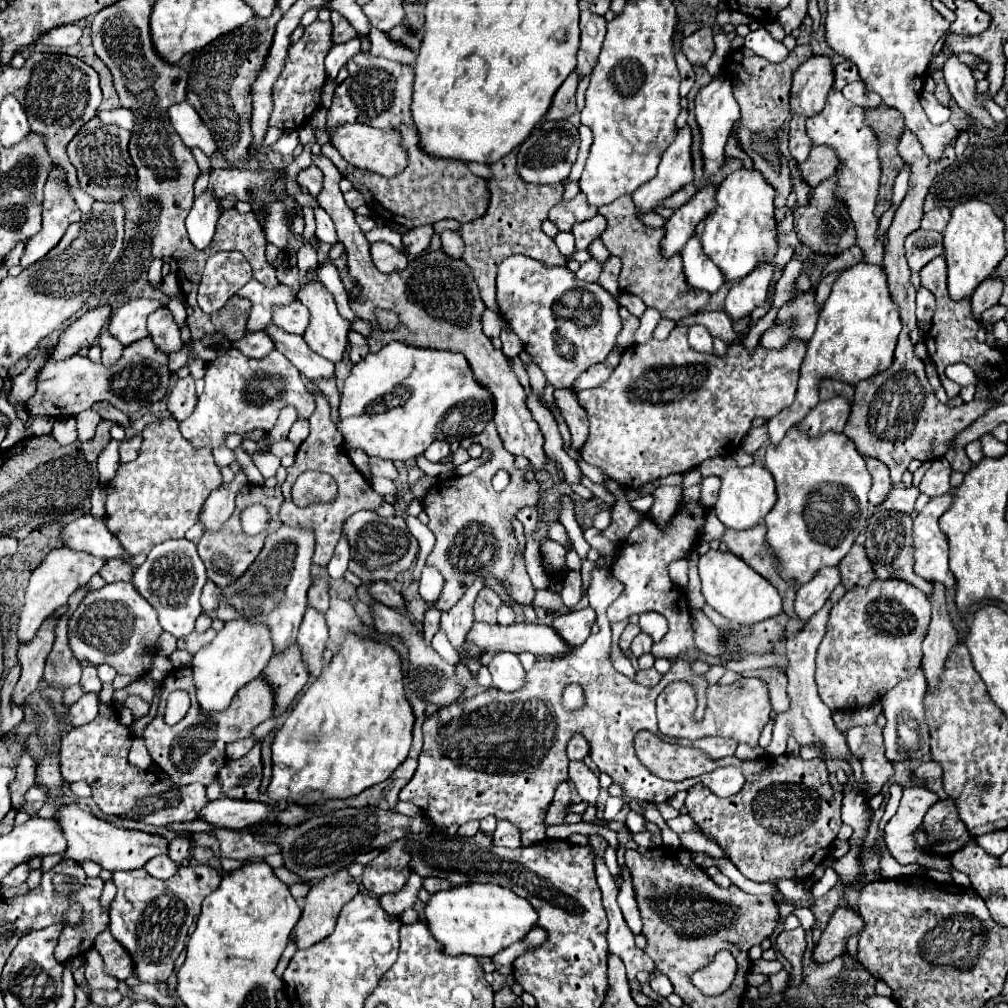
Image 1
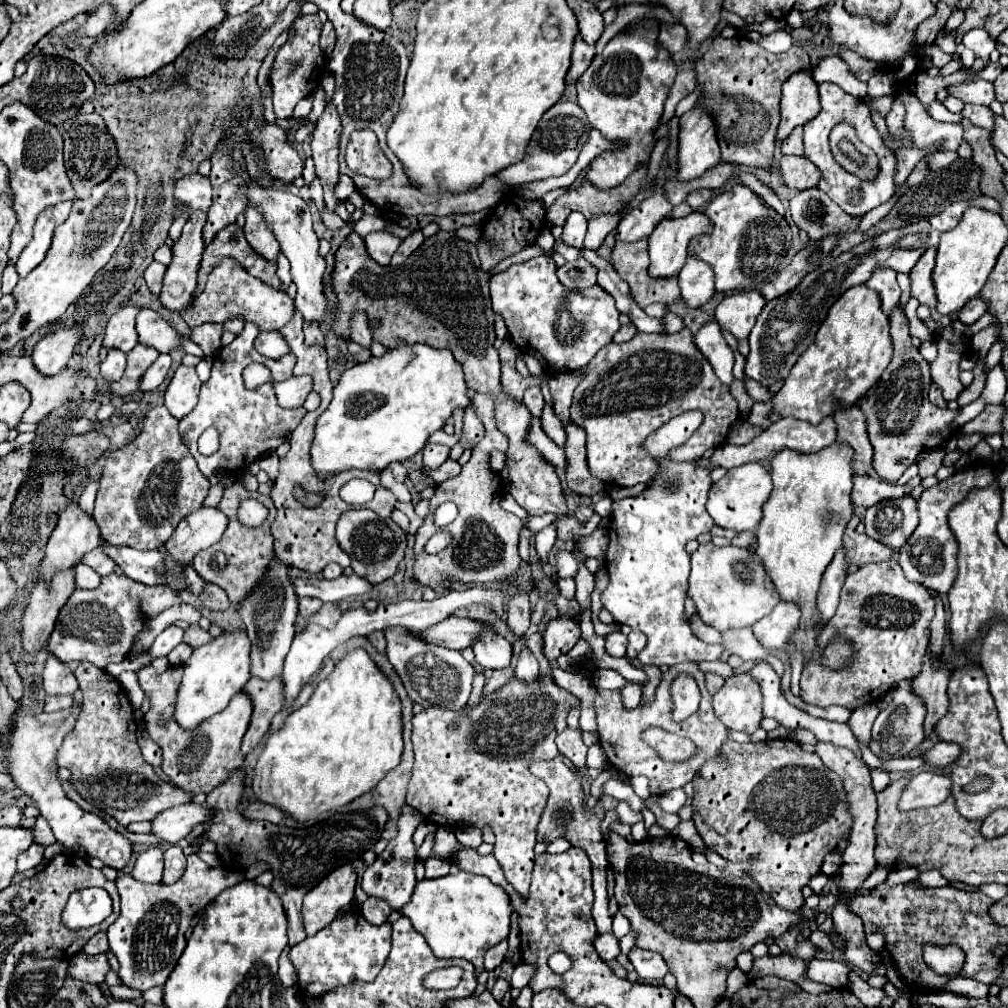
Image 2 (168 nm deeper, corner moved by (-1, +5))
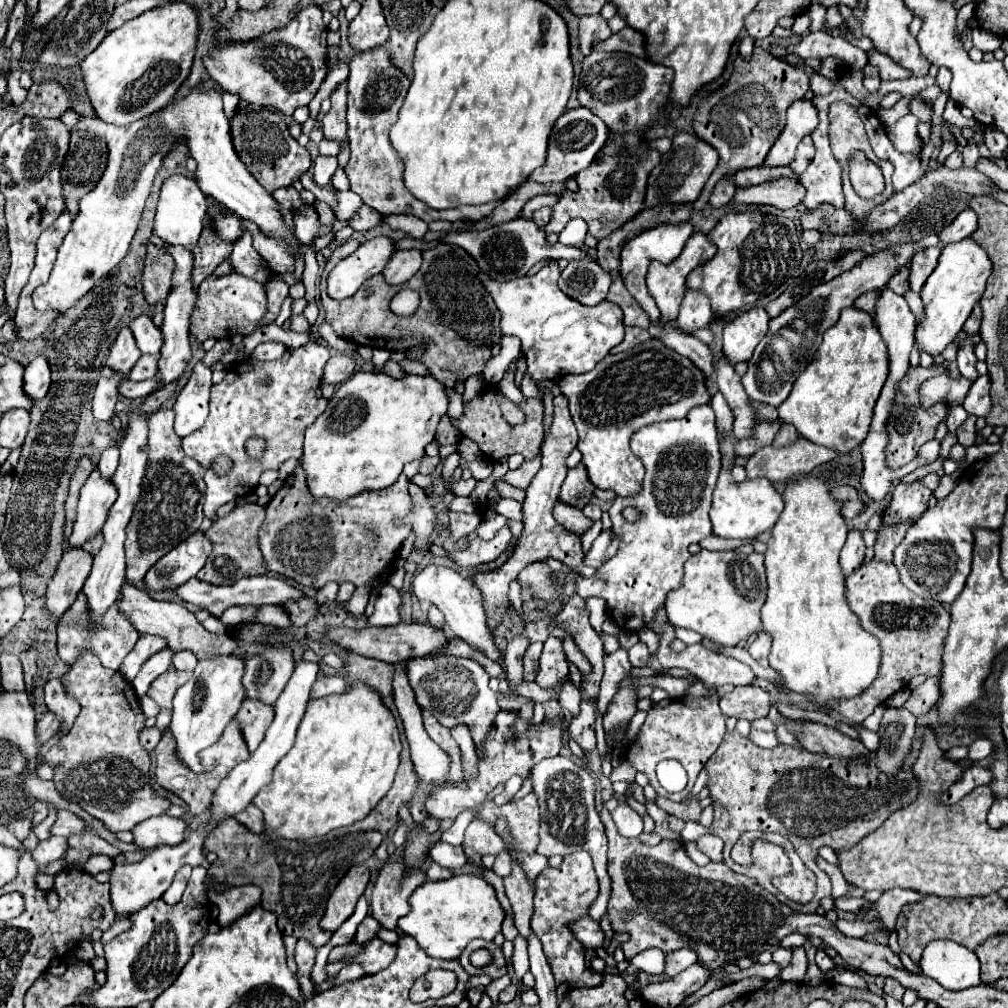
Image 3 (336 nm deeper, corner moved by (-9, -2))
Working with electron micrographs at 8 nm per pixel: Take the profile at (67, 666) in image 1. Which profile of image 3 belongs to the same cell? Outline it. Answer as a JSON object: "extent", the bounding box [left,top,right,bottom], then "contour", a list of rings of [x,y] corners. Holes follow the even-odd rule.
{"extent":[45,678,81,730],"contour":[[[53,678],[45,684],[45,704],[51,712],[55,712],[63,718],[65,726],[61,726],[61,730],[71,728],[81,710],[79,702],[67,694],[67,690],[59,678]]]}

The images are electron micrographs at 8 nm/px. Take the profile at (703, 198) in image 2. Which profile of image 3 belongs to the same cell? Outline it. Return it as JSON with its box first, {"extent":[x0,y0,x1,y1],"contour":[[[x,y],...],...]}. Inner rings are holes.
{"extent":[709,178,735,208],"contour":[[[723,178],[723,180],[719,180],[717,186],[713,188],[711,198],[709,198],[709,206],[713,206],[713,208],[727,206],[727,204],[731,202],[733,194],[735,194],[735,186],[733,186],[733,182],[727,180],[727,178]]]}

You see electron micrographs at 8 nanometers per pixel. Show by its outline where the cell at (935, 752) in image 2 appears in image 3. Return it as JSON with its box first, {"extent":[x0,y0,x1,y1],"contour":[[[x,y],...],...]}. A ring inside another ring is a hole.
{"extent":[967,738,993,764],"contour":[[[977,738],[977,740],[969,746],[967,758],[969,758],[973,764],[977,764],[979,760],[987,758],[991,752],[993,752],[993,744],[991,744],[987,738]]]}

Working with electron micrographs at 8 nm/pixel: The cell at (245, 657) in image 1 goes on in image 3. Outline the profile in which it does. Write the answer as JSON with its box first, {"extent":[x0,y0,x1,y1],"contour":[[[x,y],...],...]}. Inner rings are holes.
{"extent":[171,654,245,772],"contour":[[[237,654],[227,656],[213,656],[199,660],[193,678],[183,684],[175,698],[173,698],[173,720],[171,720],[171,734],[177,740],[179,760],[195,772],[203,772],[199,752],[219,740],[225,726],[235,718],[241,702],[245,700],[243,678],[245,674],[245,660]]]}

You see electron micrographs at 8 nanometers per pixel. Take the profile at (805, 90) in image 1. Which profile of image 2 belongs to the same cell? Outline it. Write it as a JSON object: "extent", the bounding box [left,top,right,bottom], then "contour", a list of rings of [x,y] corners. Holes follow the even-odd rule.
{"extent":[777,69,819,141],"contour":[[[809,69],[791,75],[783,83],[781,97],[781,123],[777,127],[777,141],[783,141],[795,127],[805,125],[819,113],[817,83],[811,79]]]}

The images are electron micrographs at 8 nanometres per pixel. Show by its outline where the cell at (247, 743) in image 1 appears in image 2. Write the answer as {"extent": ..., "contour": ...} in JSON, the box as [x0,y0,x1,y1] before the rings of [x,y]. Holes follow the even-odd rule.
{"extent":[243,679,283,755],"contour":[[[249,679],[247,687],[243,687],[243,693],[249,695],[251,703],[253,703],[253,715],[249,721],[249,729],[243,737],[243,755],[247,755],[253,747],[259,745],[259,741],[263,739],[263,735],[269,729],[271,717],[281,709],[283,705],[283,687],[281,687],[281,679],[273,679],[273,681],[261,681],[261,679]]]}

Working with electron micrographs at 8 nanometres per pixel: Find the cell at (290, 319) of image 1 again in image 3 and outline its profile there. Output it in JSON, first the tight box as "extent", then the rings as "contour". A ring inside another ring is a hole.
{"extent":[191,274,267,342],"contour":[[[229,274],[227,278],[217,280],[203,280],[199,286],[199,302],[195,308],[195,314],[191,316],[191,334],[205,342],[207,338],[229,338],[233,334],[251,334],[261,324],[261,320],[267,314],[267,294],[263,286],[251,278],[245,278],[241,274]]]}

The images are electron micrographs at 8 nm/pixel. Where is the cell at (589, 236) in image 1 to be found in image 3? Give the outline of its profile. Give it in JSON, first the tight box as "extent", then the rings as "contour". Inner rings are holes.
{"extent":[559,218,587,248],"contour":[[[581,218],[571,220],[565,230],[559,234],[559,242],[567,244],[567,246],[575,246],[575,248],[585,248],[585,236],[587,236],[587,222],[583,222]]]}

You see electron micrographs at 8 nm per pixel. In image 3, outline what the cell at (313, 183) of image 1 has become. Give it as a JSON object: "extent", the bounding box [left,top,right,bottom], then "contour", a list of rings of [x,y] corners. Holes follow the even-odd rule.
{"extent":[231,102,311,192],"contour":[[[241,102],[237,114],[231,120],[231,136],[235,150],[239,150],[239,156],[243,156],[243,162],[247,162],[247,168],[251,174],[255,174],[257,182],[267,192],[273,192],[281,186],[291,186],[311,166],[307,148],[299,146],[297,140],[289,136],[287,122],[281,120],[277,112],[269,112],[265,106],[251,106],[247,102]]]}

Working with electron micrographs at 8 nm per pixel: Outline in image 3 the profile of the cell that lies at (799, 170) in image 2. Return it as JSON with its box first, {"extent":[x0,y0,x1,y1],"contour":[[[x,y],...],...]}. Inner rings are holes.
{"extent":[733,178,807,210],"contour":[[[777,178],[763,182],[759,186],[743,188],[735,192],[733,202],[737,204],[771,204],[779,210],[795,208],[803,202],[807,190],[799,184],[799,178]]]}

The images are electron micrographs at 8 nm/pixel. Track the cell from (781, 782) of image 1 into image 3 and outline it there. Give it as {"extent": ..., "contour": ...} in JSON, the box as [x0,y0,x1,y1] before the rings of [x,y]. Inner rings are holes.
{"extent":[705,730,917,912],"contour":[[[737,730],[727,732],[719,750],[709,758],[705,764],[709,780],[707,788],[711,790],[715,818],[709,826],[709,830],[723,838],[725,842],[725,858],[731,858],[729,852],[733,844],[739,840],[743,832],[749,830],[761,830],[761,832],[777,832],[793,844],[795,852],[803,860],[803,864],[817,876],[817,892],[815,898],[809,904],[801,904],[797,912],[815,912],[819,908],[819,900],[825,896],[831,896],[832,884],[829,876],[817,866],[819,848],[831,846],[835,852],[853,848],[859,844],[867,834],[877,830],[885,818],[897,810],[897,806],[905,806],[907,802],[915,800],[917,794],[917,782],[911,770],[899,770],[897,778],[887,778],[885,774],[879,774],[873,758],[867,762],[855,760],[855,762],[843,762],[837,758],[827,758],[821,754],[811,754],[807,750],[797,750],[787,744],[781,744],[773,750],[763,750],[755,746],[751,740],[743,738]]]}

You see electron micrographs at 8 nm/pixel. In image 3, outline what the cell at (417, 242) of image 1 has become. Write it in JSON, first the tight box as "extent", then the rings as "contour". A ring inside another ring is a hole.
{"extent":[383,250,421,284],"contour":[[[397,250],[391,262],[385,266],[383,276],[389,284],[407,282],[421,266],[421,250]]]}

